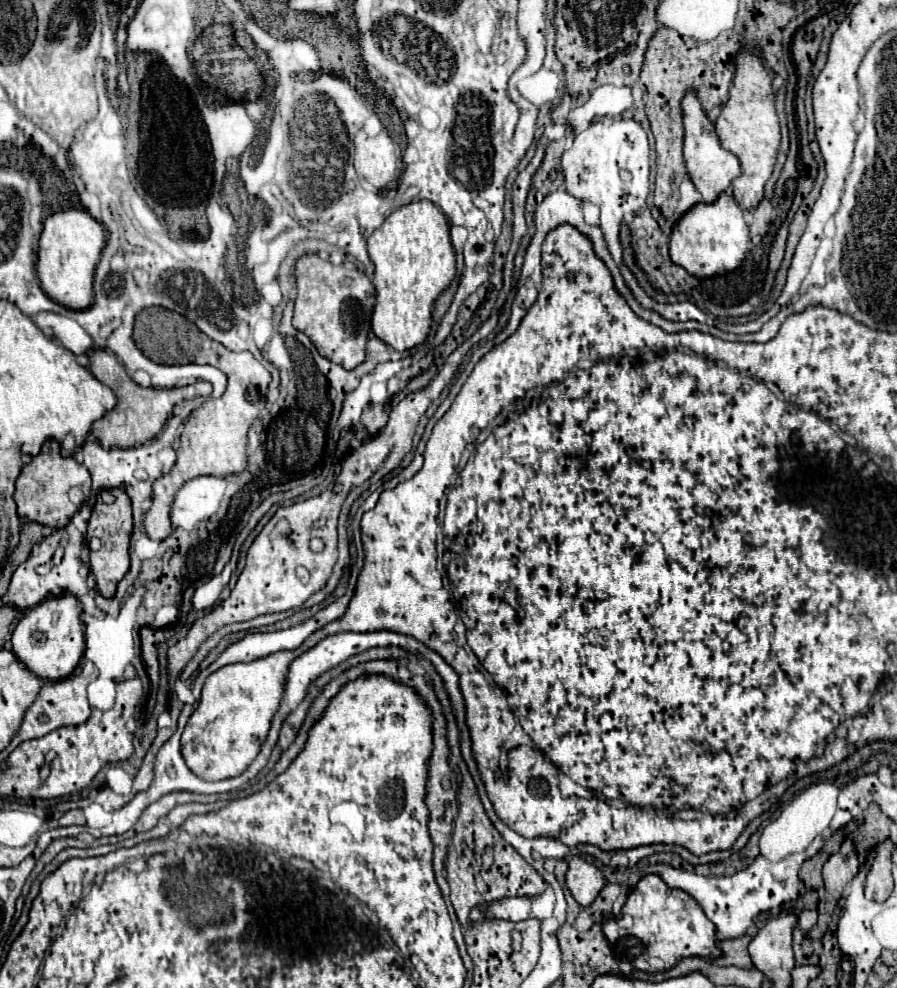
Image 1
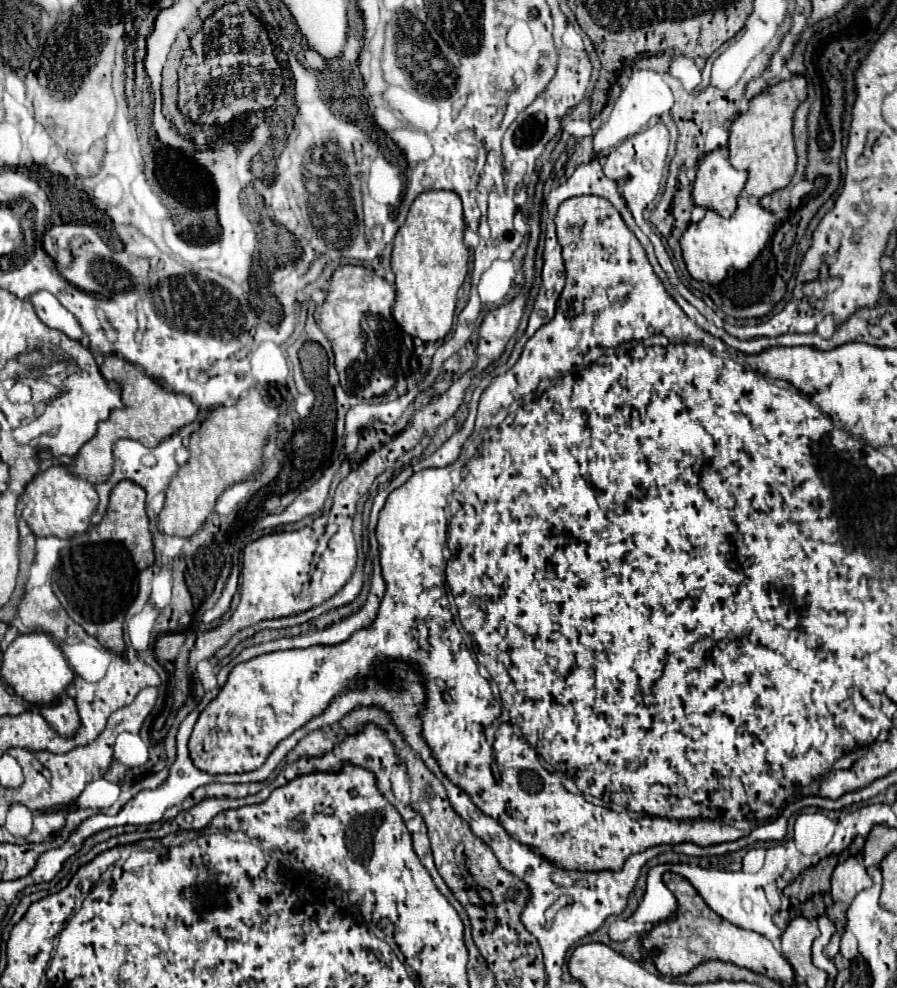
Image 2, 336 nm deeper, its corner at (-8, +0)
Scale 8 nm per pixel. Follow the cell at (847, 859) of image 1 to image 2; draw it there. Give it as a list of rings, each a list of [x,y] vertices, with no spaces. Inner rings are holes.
[[[850,856],[848,860],[840,862],[832,874],[832,910],[830,920],[836,926],[836,934],[824,948],[824,954],[828,958],[834,958],[840,950],[840,936],[846,928],[846,910],[856,898],[858,892],[872,886],[872,878],[866,874],[866,868],[862,864],[860,856]]]

